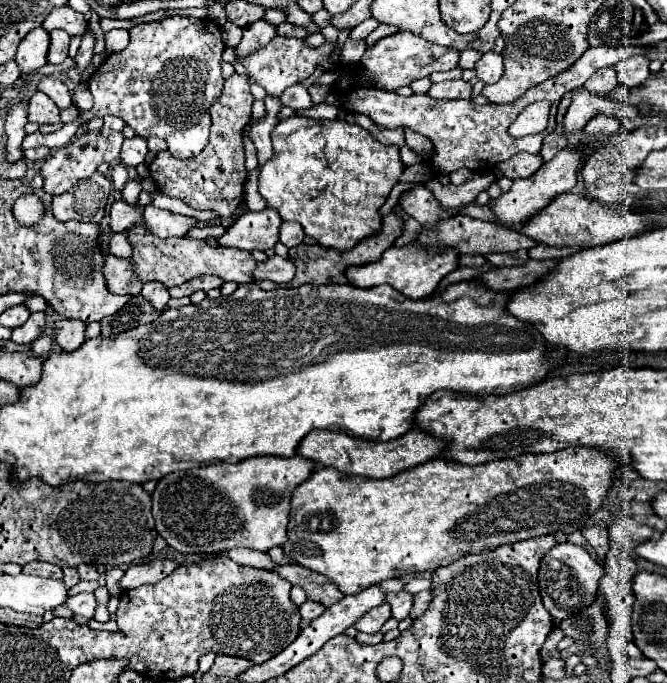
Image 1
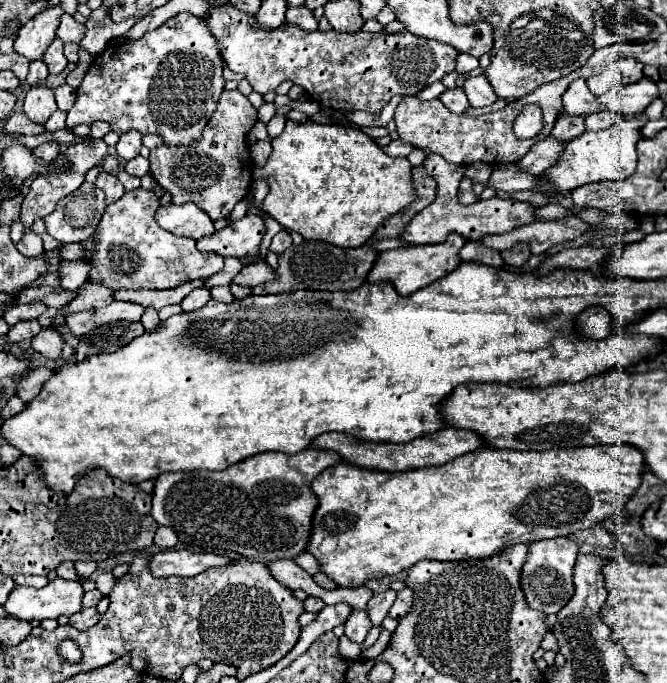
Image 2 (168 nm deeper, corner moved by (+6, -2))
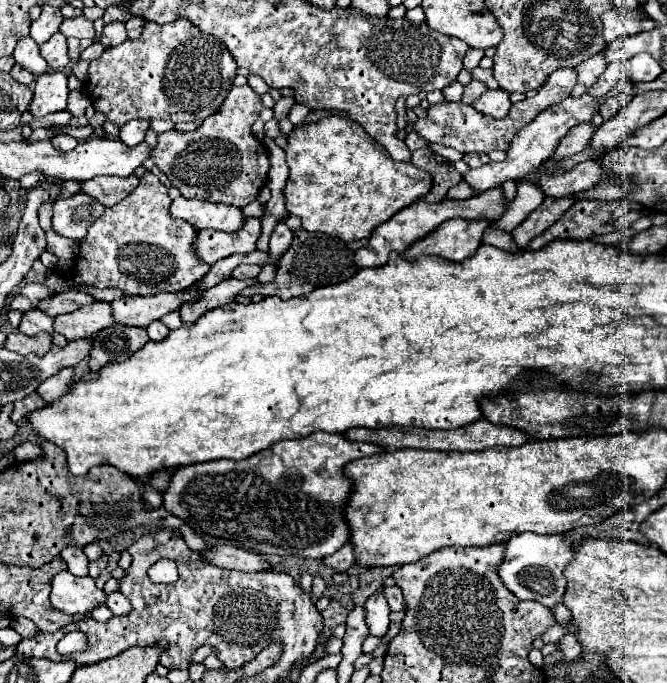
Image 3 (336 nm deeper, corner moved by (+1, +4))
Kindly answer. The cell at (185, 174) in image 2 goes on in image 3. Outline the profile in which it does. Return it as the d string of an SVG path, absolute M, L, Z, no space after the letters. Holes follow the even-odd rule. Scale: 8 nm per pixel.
M233 86L225 104L221 104L217 114L209 116L201 128L193 132L171 130L159 134L159 142L153 148L151 158L185 198L223 202L243 208L257 200L271 168L267 148L251 132L253 122L259 120L261 108L261 98L249 86Z

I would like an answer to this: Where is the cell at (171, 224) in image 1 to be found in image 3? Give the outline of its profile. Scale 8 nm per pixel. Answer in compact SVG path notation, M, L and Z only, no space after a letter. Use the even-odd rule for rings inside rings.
M183 196L171 202L169 212L173 218L191 222L197 230L213 228L223 232L237 232L245 224L245 216L237 206L213 204L205 200L187 200Z

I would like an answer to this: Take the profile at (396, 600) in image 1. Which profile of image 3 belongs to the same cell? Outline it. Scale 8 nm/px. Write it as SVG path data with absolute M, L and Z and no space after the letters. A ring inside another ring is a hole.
M373 594L367 604L365 604L365 620L369 626L369 634L371 636L385 636L387 628L389 628L389 606L387 600L383 598L383 594Z

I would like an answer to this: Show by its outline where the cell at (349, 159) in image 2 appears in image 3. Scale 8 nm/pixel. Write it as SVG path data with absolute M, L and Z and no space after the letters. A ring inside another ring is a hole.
M327 116L315 124L297 126L291 134L287 134L287 140L289 144L285 148L285 154L289 180L285 188L285 208L289 214L301 218L307 232L337 236L343 242L369 238L379 224L389 220L405 206L417 202L433 186L429 172L415 168L411 162L395 162L389 152L351 118Z

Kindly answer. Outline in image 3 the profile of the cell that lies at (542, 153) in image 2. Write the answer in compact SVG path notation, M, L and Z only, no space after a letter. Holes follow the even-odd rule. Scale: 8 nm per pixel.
M591 122L585 124L577 124L573 130L567 132L567 136L559 142L555 154L551 156L553 160L563 160L565 156L573 156L577 152L583 152L589 146L589 140L595 132L595 126Z

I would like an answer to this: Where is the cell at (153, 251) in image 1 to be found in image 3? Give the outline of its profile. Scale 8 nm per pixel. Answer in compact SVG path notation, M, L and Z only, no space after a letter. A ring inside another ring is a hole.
M145 172L139 186L127 198L107 208L103 216L89 226L71 270L67 274L51 270L45 286L53 294L63 292L65 284L69 288L119 288L129 296L153 296L157 292L181 292L189 288L209 272L209 264L195 256L193 240L197 230L185 220L173 220L169 216L169 204L167 188L155 174Z

